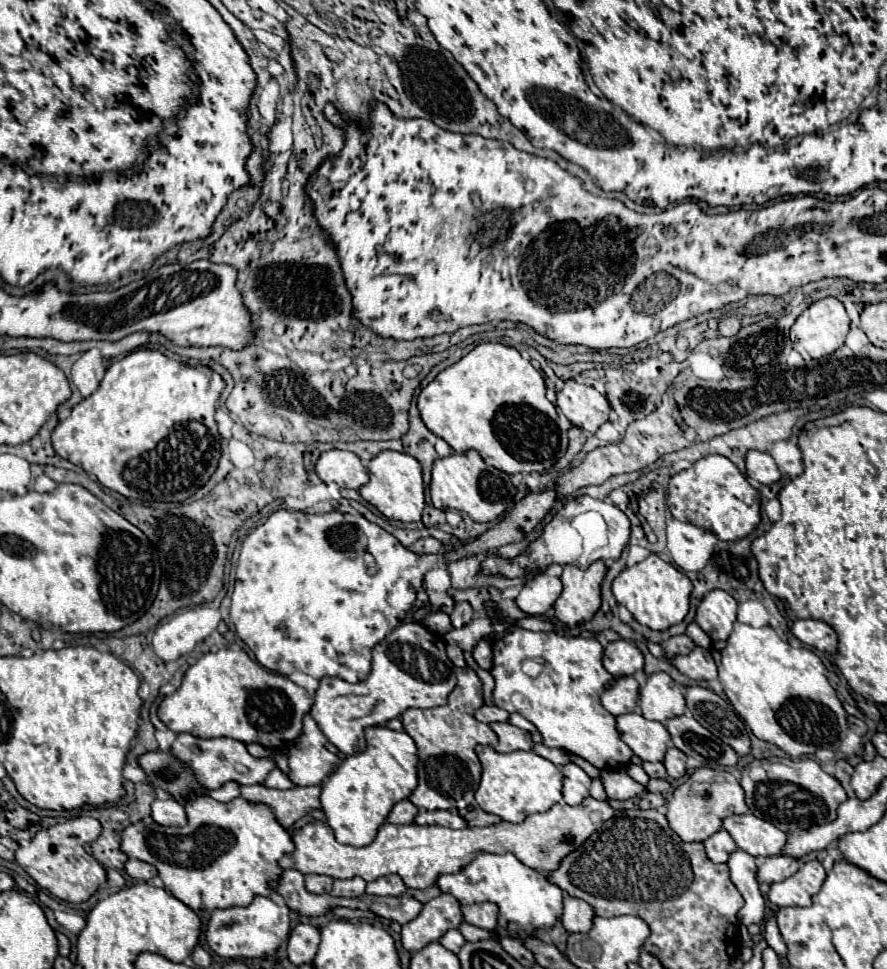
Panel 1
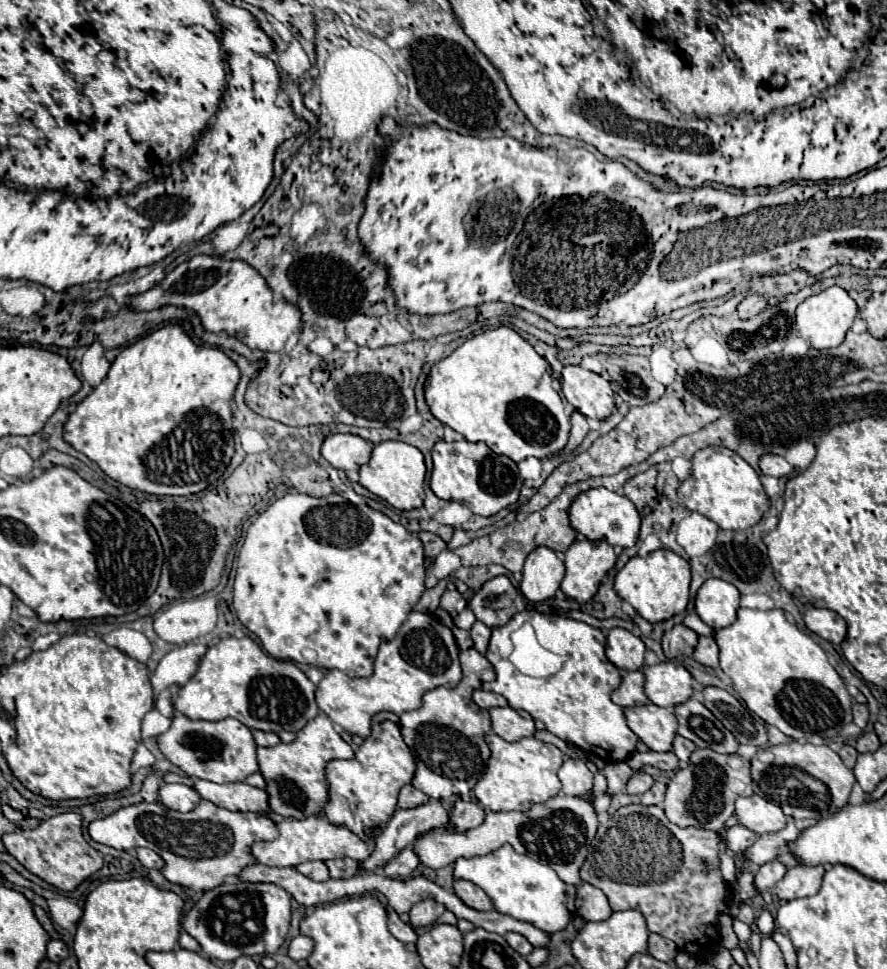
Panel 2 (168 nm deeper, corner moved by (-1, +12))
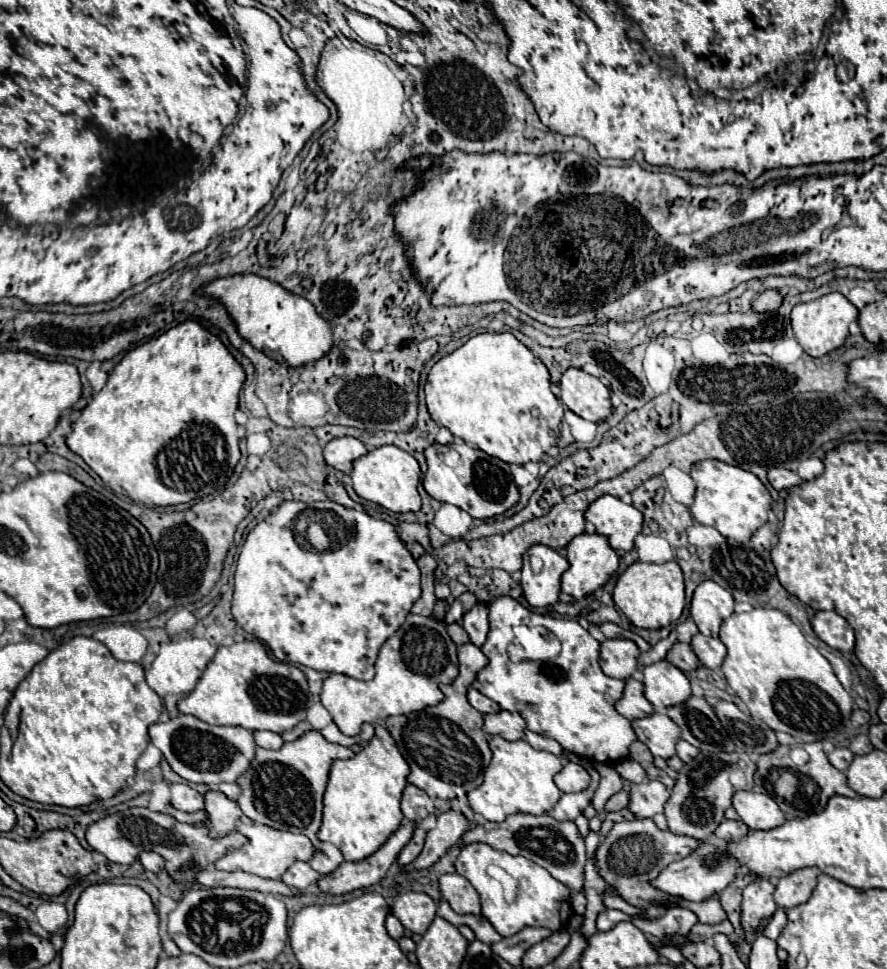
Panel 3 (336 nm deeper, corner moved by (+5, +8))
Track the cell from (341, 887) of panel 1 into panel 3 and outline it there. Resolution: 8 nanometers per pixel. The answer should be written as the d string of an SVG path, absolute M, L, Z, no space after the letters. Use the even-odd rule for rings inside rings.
M309 731L297 741L285 743L277 751L259 747L257 757L253 759L245 775L237 777L237 785L241 787L237 799L239 809L255 823L263 823L267 827L281 831L307 835L315 847L313 859L309 859L307 863L317 873L327 875L343 863L343 853L335 845L321 843L317 839L317 831L321 827L321 809L323 809L321 801L323 801L331 763L335 759L349 759L351 755L353 751L349 747L329 743L319 731Z

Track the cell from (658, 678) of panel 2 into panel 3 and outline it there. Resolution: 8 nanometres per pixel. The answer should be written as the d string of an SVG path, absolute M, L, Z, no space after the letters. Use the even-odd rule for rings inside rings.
M657 661L643 669L645 697L653 703L657 711L663 711L671 705L679 705L691 695L691 685L687 675L671 665L669 661Z

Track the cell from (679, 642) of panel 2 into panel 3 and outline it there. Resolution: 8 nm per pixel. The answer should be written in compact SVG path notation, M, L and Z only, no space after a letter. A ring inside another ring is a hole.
M677 643L677 645L673 645L673 649L667 655L667 661L673 663L675 667L679 667L685 673L691 673L691 671L695 671L701 665L689 643Z

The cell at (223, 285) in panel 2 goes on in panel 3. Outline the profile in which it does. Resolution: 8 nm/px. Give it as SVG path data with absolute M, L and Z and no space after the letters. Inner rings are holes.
M235 275L215 279L201 289L203 295L217 297L233 317L239 333L255 349L287 367L301 367L325 357L333 345L333 325L323 319L309 299L295 295L275 281L259 275Z

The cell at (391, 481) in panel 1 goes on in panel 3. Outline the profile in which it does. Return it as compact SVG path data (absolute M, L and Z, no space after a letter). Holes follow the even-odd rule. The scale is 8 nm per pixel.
M385 445L385 447L369 451L367 455L363 455L361 459L353 463L353 471L351 471L353 489L361 499L373 501L395 513L421 509L421 497L417 491L419 477L421 477L421 469L415 457L395 445Z

